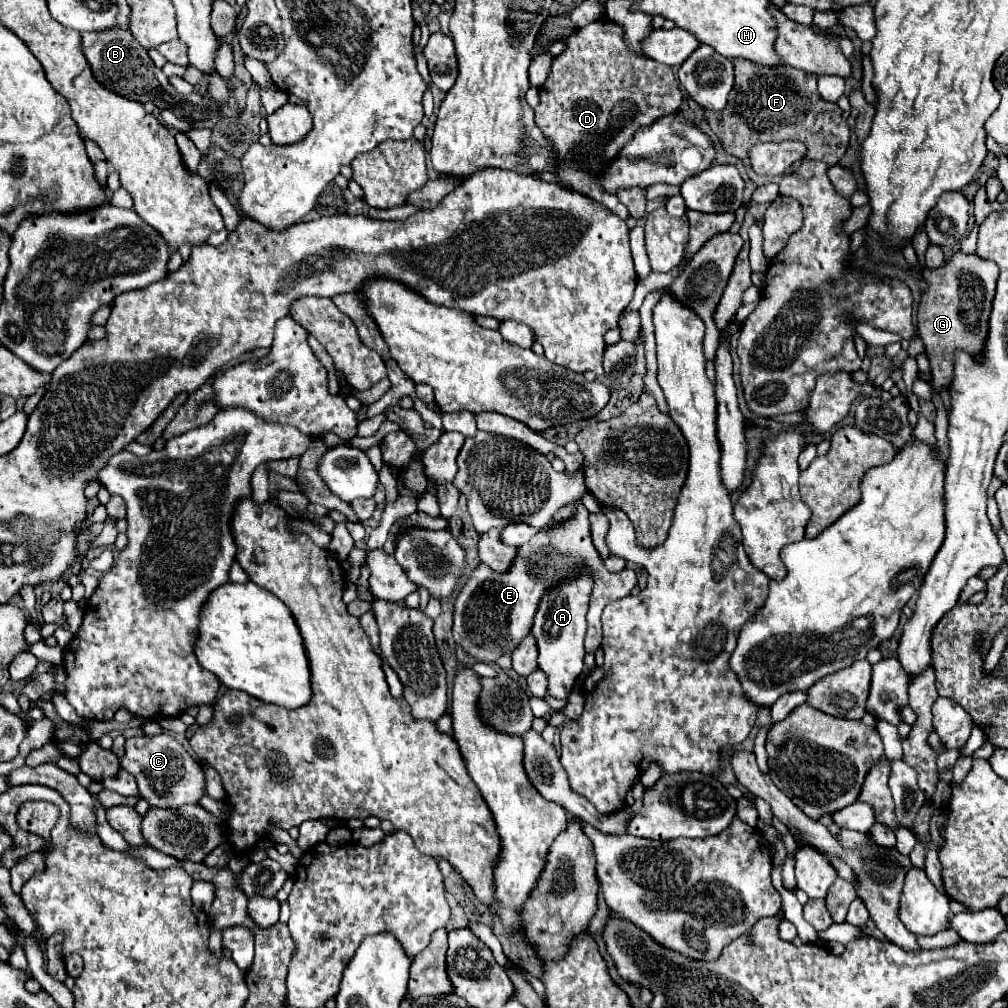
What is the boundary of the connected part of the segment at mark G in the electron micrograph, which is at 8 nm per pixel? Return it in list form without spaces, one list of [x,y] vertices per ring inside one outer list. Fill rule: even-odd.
[[[957,252],[950,261],[938,269],[922,271],[928,291],[922,295],[918,305],[918,337],[924,341],[926,355],[932,371],[932,385],[936,391],[950,387],[954,377],[956,351],[966,351],[978,359],[984,351],[988,319],[998,279],[998,265],[978,255]]]

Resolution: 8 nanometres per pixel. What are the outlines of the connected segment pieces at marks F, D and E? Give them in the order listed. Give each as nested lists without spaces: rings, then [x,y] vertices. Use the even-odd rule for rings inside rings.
[[[734,59],[734,87],[730,91],[730,99],[724,107],[724,111],[704,111],[704,119],[708,121],[710,129],[714,131],[714,135],[720,139],[724,151],[728,155],[738,157],[744,165],[746,165],[746,173],[750,177],[752,183],[760,185],[768,185],[768,177],[760,177],[754,171],[750,171],[748,165],[748,149],[756,143],[768,141],[768,131],[774,133],[776,141],[800,141],[808,147],[808,159],[816,159],[828,165],[836,165],[842,155],[846,153],[848,147],[848,139],[850,139],[850,129],[846,119],[842,117],[842,109],[836,103],[828,103],[820,97],[818,89],[816,89],[816,75],[810,75],[806,71],[798,71],[786,63],[778,65],[778,67],[762,67],[756,63],[750,63],[748,59]]]
[[[600,19],[594,21],[578,31],[574,31],[568,41],[566,41],[566,51],[552,61],[550,75],[540,89],[540,105],[534,109],[536,113],[536,123],[544,131],[544,135],[552,141],[554,145],[554,155],[556,155],[556,175],[570,183],[574,191],[592,197],[594,201],[602,203],[608,207],[612,213],[616,213],[620,219],[628,219],[628,209],[622,205],[614,195],[608,195],[600,189],[598,177],[604,171],[604,167],[618,157],[620,149],[624,147],[626,141],[632,139],[634,131],[640,127],[650,125],[654,119],[662,115],[674,113],[684,95],[682,89],[672,83],[672,69],[666,65],[656,65],[652,59],[640,57],[640,55],[630,55],[630,49],[624,43],[622,27],[616,27],[610,19]],[[630,73],[642,73],[640,79],[630,81]]]
[[[576,499],[574,503],[578,503],[578,511],[574,511],[574,519],[570,519],[570,523],[562,523],[562,527],[554,527],[554,531],[550,531],[550,535],[542,535],[542,531],[538,531],[534,535],[534,539],[530,539],[530,543],[524,543],[522,547],[518,547],[518,555],[514,557],[514,563],[510,565],[510,571],[506,571],[506,575],[498,575],[496,571],[492,571],[490,567],[486,567],[484,563],[480,563],[472,573],[468,583],[462,587],[462,591],[458,593],[456,601],[454,601],[454,639],[460,647],[464,647],[464,651],[468,651],[472,657],[476,657],[482,663],[492,665],[500,655],[504,653],[512,653],[520,641],[530,633],[532,629],[532,619],[534,613],[538,609],[538,603],[542,599],[542,595],[550,589],[556,587],[558,583],[578,575],[578,571],[590,571],[592,579],[594,579],[594,587],[590,593],[590,609],[588,609],[588,631],[586,631],[586,645],[588,645],[588,653],[594,653],[600,647],[602,641],[602,629],[600,629],[600,615],[602,609],[616,599],[622,599],[626,595],[630,595],[632,587],[636,585],[636,571],[626,567],[620,573],[612,573],[604,567],[600,553],[596,551],[592,537],[590,537],[590,523],[588,523],[588,509]]]

